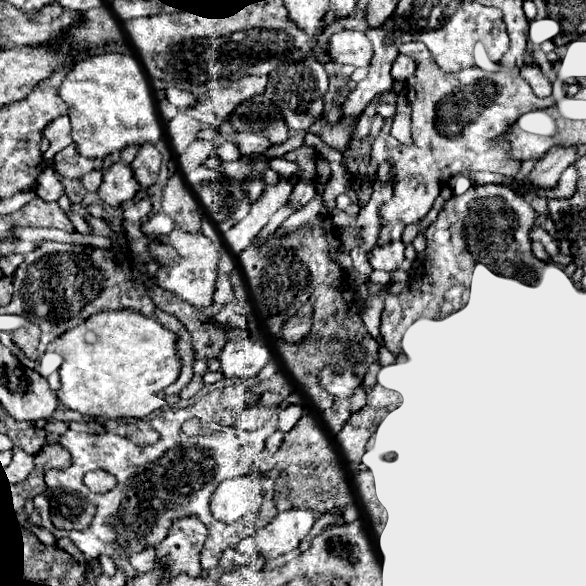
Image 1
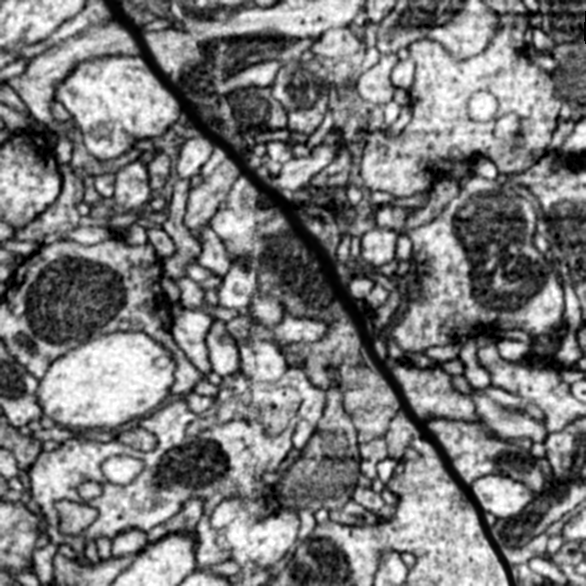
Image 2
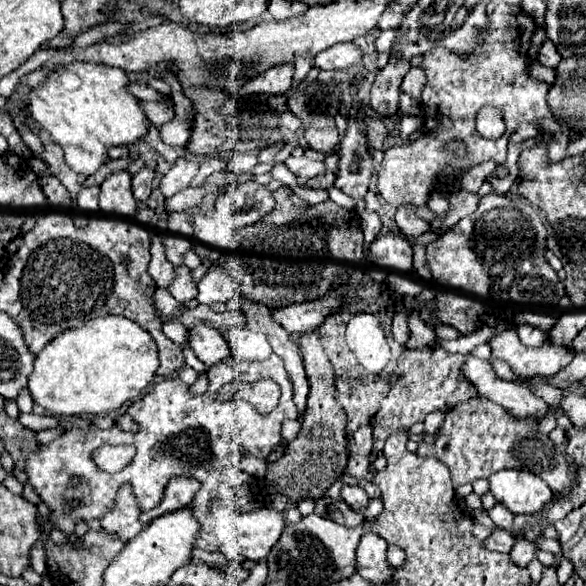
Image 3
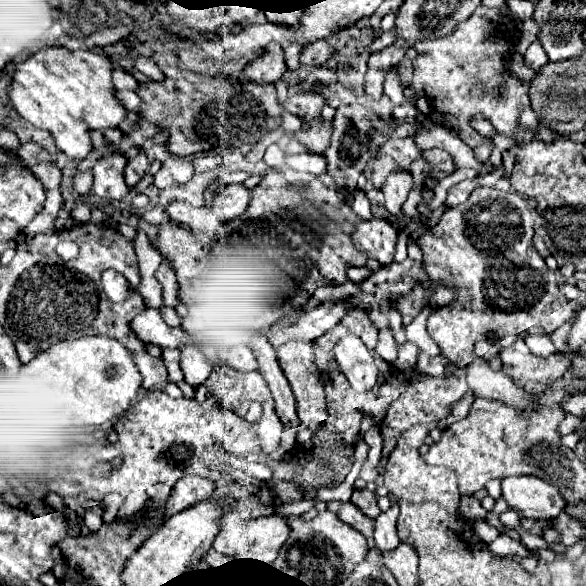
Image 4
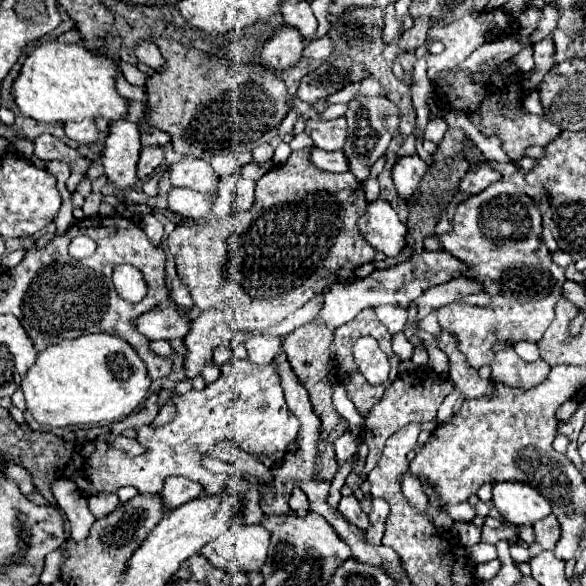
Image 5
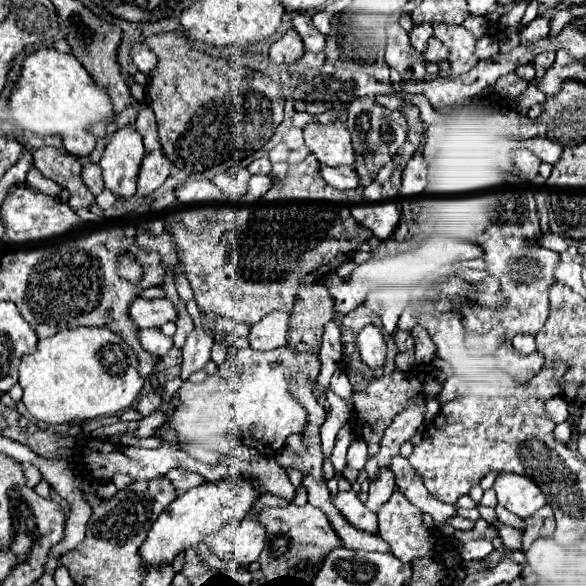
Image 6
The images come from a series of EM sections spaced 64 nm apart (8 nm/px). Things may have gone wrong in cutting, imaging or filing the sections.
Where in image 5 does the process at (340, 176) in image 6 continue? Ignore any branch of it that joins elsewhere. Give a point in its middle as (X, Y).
(337, 163)

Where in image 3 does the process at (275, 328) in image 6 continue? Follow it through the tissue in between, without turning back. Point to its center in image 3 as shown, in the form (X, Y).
(247, 345)

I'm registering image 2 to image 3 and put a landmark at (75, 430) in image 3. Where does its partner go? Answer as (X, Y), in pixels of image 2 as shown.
(84, 443)

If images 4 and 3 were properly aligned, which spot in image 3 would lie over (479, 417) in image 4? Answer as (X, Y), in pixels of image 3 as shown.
(469, 411)

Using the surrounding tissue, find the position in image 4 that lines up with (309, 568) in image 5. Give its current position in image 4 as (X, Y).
(321, 563)

